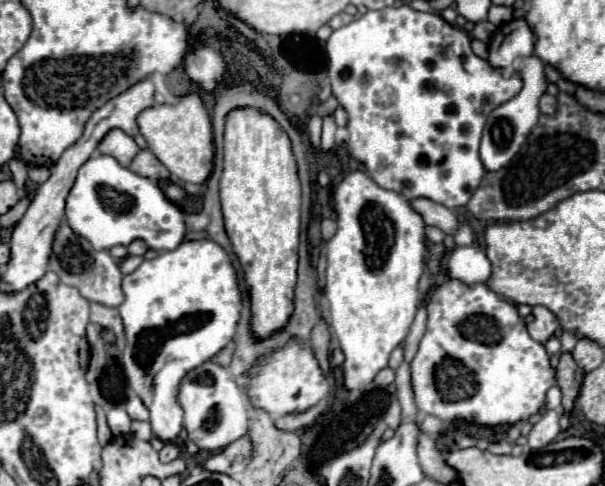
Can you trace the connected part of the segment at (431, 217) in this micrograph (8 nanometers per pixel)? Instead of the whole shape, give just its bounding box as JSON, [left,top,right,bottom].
[410,198,458,234]

